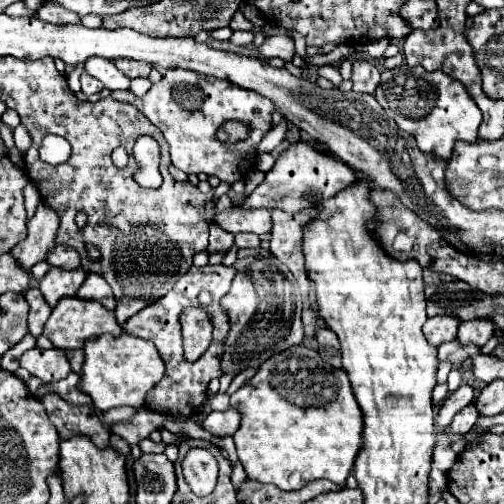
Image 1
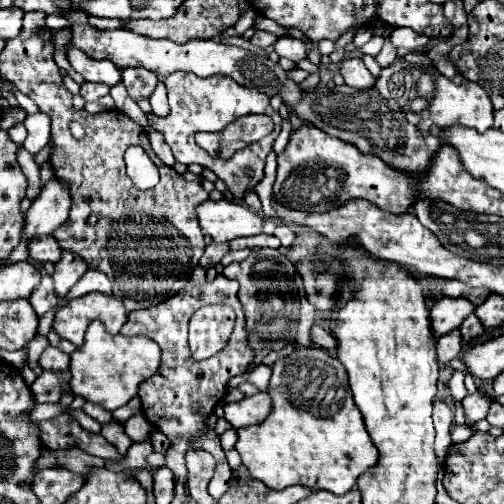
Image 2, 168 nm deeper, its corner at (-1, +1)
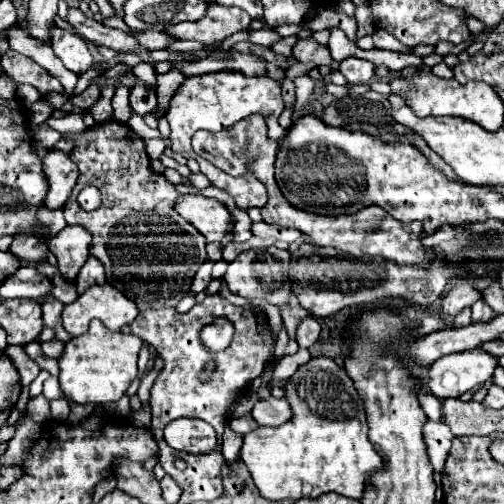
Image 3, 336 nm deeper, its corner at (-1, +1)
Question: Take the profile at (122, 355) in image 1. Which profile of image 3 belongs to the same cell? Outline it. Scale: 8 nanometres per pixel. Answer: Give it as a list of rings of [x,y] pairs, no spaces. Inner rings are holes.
[[[98,319],[90,323],[90,329],[84,335],[72,337],[64,351],[62,357],[58,357],[58,367],[60,367],[60,389],[66,399],[74,403],[112,403],[118,401],[130,381],[138,377],[138,351],[142,349],[142,341],[132,335],[124,333],[114,333],[106,329]]]

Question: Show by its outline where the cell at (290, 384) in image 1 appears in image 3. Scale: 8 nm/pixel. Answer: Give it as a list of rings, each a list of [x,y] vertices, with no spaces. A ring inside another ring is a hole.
[[[320,357],[312,359],[308,365],[300,367],[286,387],[286,399],[292,405],[294,421],[280,427],[258,427],[244,435],[244,445],[240,451],[258,491],[270,501],[298,501],[302,497],[316,499],[324,493],[338,493],[350,499],[362,499],[368,477],[382,469],[382,459],[368,439],[368,423],[364,403],[344,369],[340,369],[332,359]]]

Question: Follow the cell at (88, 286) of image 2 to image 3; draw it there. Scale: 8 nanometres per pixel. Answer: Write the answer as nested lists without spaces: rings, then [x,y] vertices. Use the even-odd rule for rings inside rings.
[[[88,257],[88,261],[84,263],[84,267],[80,269],[78,277],[74,279],[76,283],[76,289],[78,289],[78,295],[84,293],[88,287],[92,285],[104,285],[106,283],[106,273],[104,273],[104,267],[102,263],[96,259],[96,257]]]

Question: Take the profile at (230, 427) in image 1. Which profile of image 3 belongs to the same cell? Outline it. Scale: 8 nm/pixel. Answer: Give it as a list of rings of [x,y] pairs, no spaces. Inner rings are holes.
[[[270,397],[266,401],[256,401],[256,405],[252,409],[252,415],[254,415],[258,425],[278,427],[278,425],[290,421],[292,409],[290,409],[290,403],[286,399]]]

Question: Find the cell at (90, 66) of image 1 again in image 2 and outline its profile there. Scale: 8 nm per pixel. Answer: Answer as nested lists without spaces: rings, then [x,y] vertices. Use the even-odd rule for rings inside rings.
[[[68,47],[66,49],[66,57],[70,61],[70,65],[86,79],[92,83],[104,83],[108,87],[114,87],[122,81],[120,71],[116,69],[116,65],[112,61],[94,61],[90,57],[86,57],[82,51]]]

